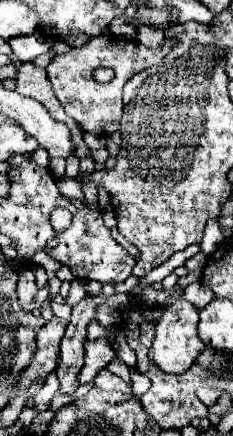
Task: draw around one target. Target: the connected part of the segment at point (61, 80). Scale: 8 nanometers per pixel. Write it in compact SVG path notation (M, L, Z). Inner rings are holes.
M102 33L102 37L90 37L90 41L82 47L72 47L66 55L56 55L52 63L46 67L48 79L54 87L58 101L64 105L66 115L70 115L78 127L86 133L106 137L120 131L120 117L122 117L122 87L124 83L148 67L160 63L168 51L172 49L172 41L166 39L162 49L148 49L140 43L132 41L118 41L118 37L110 37L110 33ZM98 67L112 67L116 71L110 83L94 81L94 71Z

